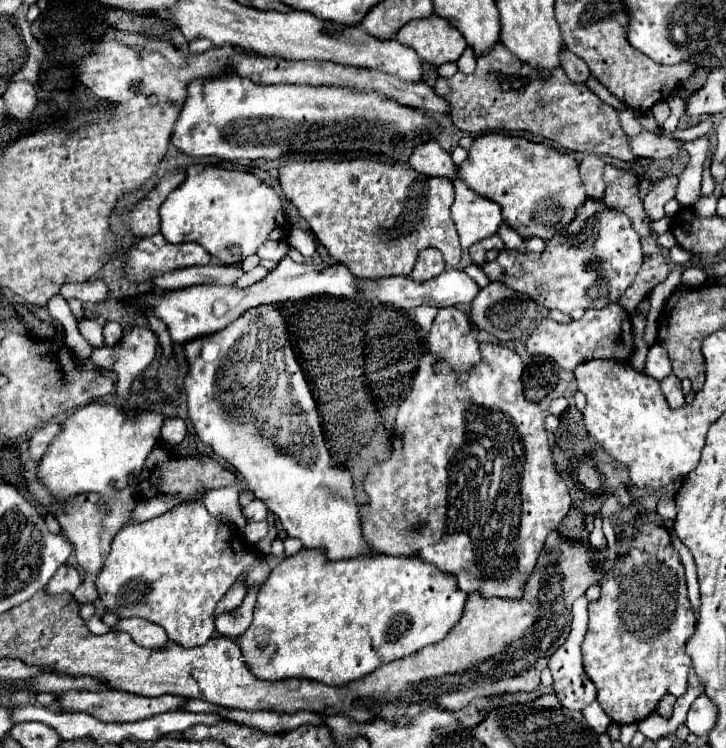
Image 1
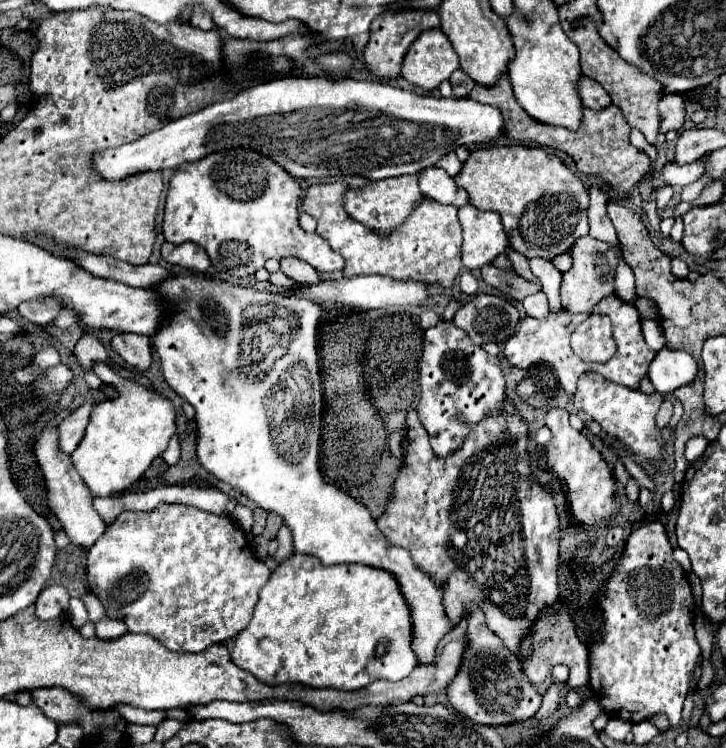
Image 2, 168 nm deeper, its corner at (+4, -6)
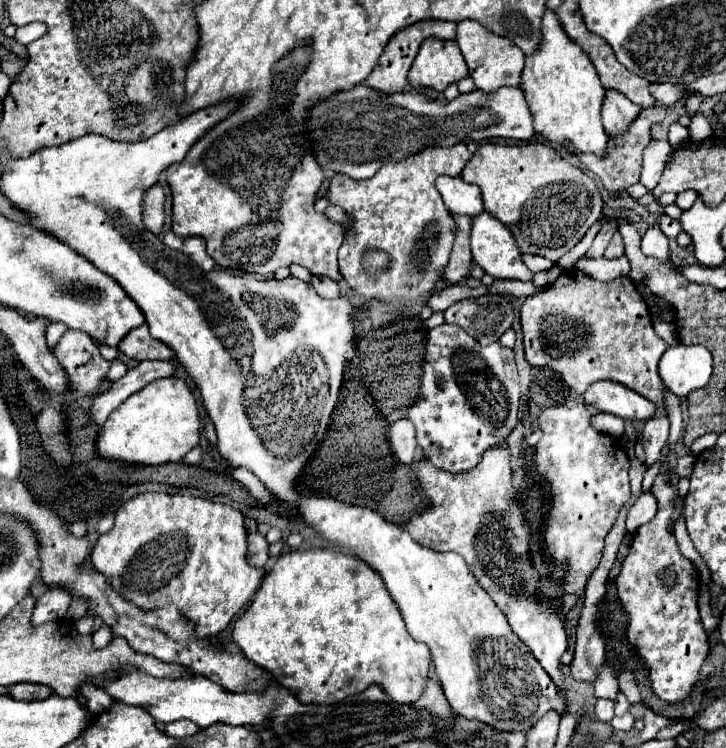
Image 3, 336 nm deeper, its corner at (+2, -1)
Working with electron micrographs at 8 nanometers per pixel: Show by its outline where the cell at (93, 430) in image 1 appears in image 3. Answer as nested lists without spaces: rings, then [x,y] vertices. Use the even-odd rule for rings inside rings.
[[[176,377],[156,379],[144,389],[132,393],[96,435],[96,457],[104,461],[124,461],[134,465],[178,463],[200,437],[200,419],[196,399],[186,381]]]

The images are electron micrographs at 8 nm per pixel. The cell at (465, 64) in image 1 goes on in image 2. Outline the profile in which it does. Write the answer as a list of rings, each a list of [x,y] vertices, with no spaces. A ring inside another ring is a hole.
[[[456,70],[450,76],[450,84],[454,88],[454,96],[468,96],[472,92],[472,88],[476,86],[476,82],[470,76],[466,76],[462,70]]]

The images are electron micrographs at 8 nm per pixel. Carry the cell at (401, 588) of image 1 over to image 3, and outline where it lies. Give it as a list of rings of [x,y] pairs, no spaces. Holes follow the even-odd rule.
[[[298,549],[280,555],[244,615],[234,623],[232,639],[252,663],[270,671],[302,703],[336,703],[364,691],[370,683],[380,685],[396,703],[414,703],[428,681],[430,651],[408,635],[382,577],[364,561],[332,549]]]

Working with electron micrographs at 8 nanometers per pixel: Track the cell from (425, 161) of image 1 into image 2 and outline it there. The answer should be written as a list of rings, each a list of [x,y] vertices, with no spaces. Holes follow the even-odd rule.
[[[426,168],[420,174],[420,190],[432,200],[456,208],[462,208],[470,202],[468,194],[462,188],[458,188],[452,176],[442,168]]]

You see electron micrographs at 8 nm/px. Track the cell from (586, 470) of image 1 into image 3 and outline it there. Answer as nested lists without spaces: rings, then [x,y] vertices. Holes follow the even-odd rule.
[[[566,401],[544,409],[538,417],[544,435],[536,445],[536,469],[550,483],[552,493],[550,523],[544,539],[552,561],[568,565],[562,579],[568,593],[584,591],[588,577],[600,563],[604,537],[630,499],[630,461],[624,447],[610,435],[596,431],[590,425],[590,415],[594,411],[584,403]]]

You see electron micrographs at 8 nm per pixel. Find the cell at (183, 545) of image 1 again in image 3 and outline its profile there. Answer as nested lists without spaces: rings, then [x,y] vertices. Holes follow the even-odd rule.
[[[142,493],[118,507],[112,531],[98,537],[92,547],[90,561],[92,567],[102,573],[112,589],[128,603],[134,603],[142,611],[158,611],[168,605],[176,605],[184,619],[194,625],[198,637],[216,637],[228,629],[230,621],[238,613],[244,611],[266,577],[264,567],[248,563],[246,537],[244,515],[230,505],[180,493]]]

